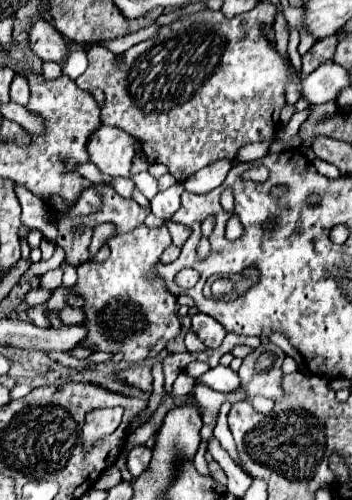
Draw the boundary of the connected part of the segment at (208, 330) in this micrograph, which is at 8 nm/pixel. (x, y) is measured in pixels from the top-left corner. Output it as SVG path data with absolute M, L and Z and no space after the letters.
M196 313L192 317L192 329L204 341L204 345L210 349L218 347L226 335L226 329L214 317L208 317L204 313Z

